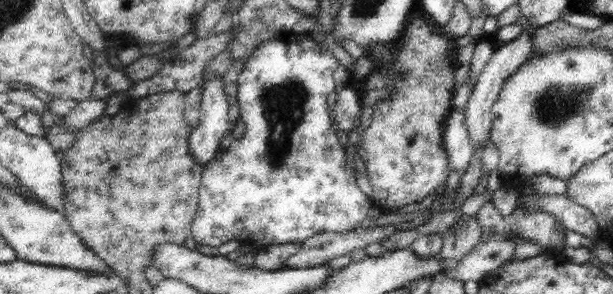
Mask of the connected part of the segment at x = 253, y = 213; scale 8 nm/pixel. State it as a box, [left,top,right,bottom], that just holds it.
[192,37,373,251]

